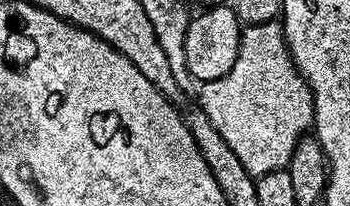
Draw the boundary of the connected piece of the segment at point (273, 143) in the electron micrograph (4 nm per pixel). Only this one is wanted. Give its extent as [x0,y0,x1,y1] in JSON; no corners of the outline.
[197,21,314,176]

